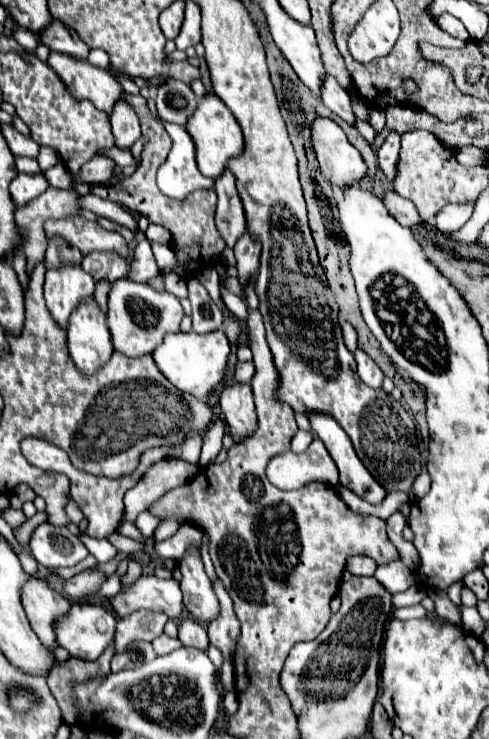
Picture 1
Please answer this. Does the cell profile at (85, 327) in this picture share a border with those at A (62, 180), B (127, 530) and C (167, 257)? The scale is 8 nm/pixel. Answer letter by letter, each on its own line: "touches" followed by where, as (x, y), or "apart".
A: apart
B: apart
C: apart

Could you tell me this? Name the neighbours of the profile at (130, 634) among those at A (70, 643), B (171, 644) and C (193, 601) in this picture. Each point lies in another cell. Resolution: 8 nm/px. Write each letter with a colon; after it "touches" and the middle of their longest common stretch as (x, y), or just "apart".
A: touches (116, 629)
B: touches (156, 637)
C: apart

